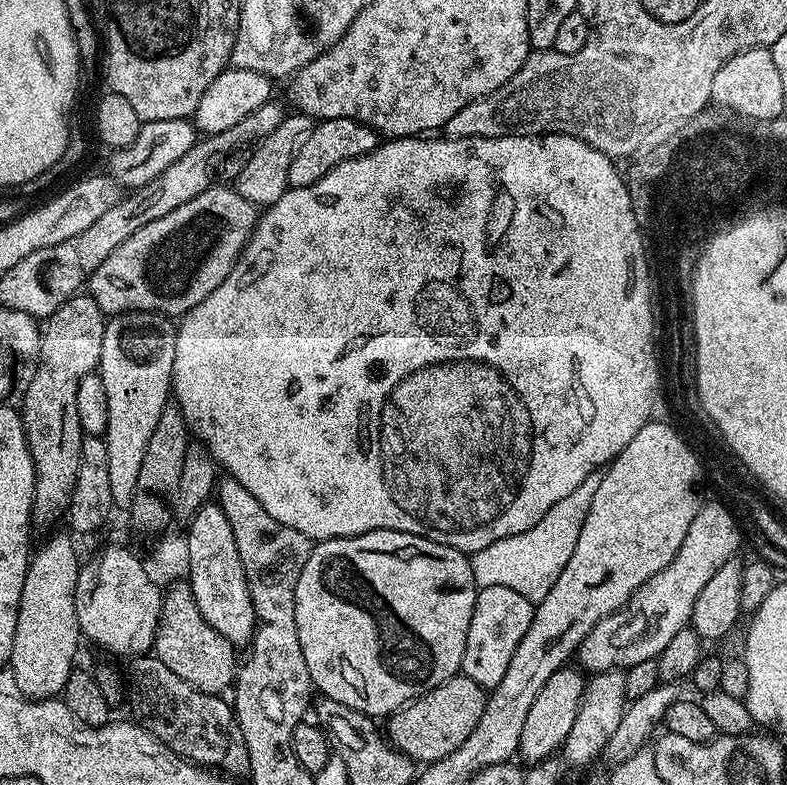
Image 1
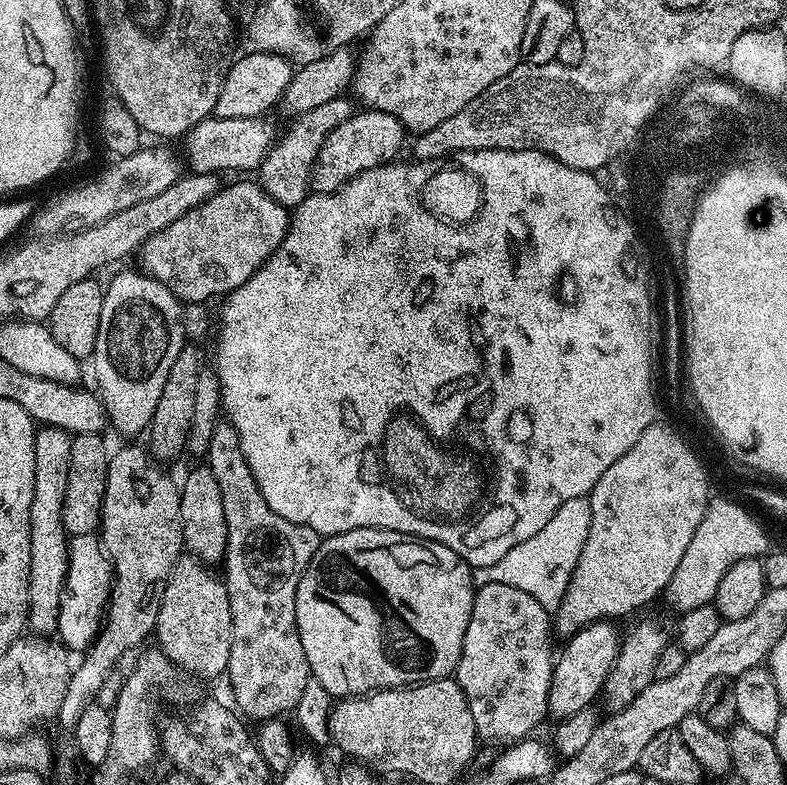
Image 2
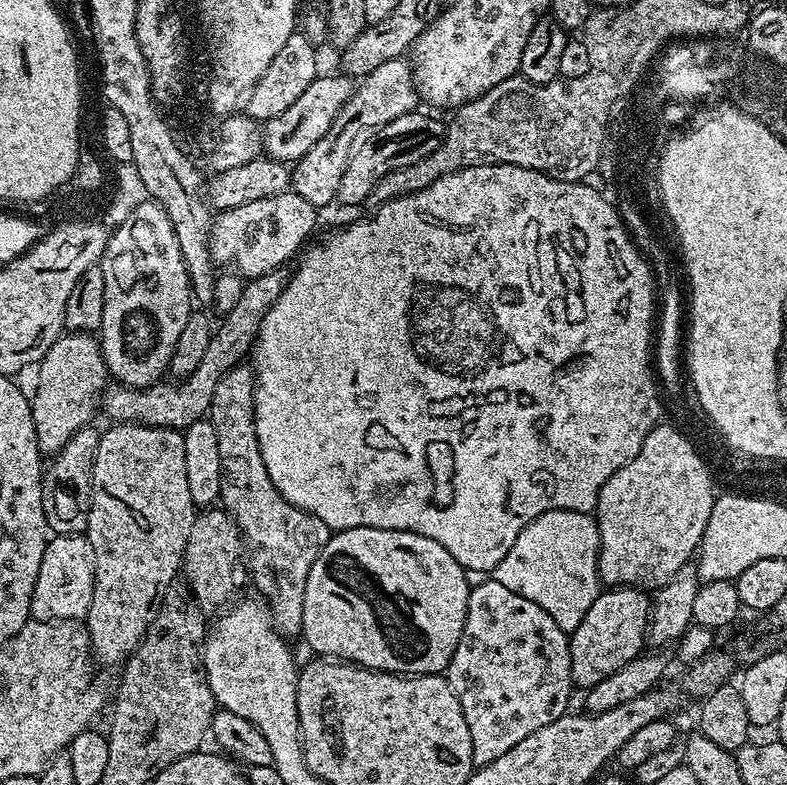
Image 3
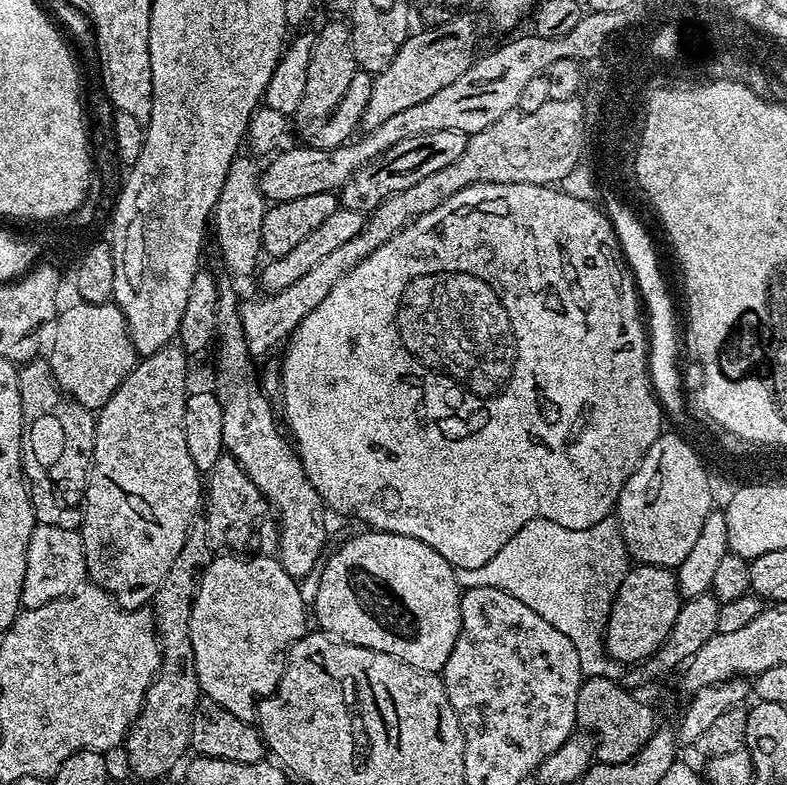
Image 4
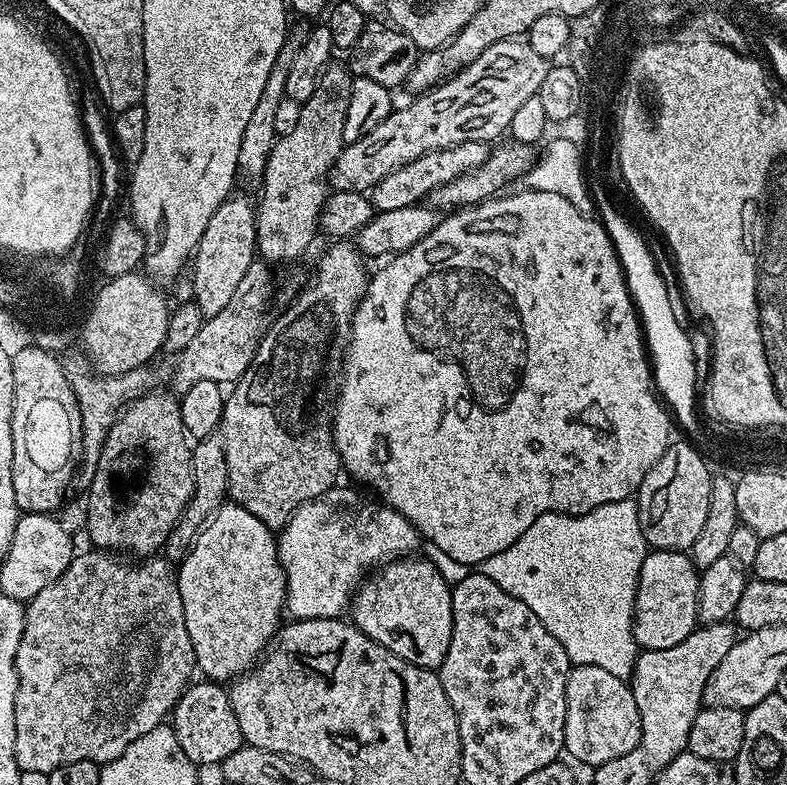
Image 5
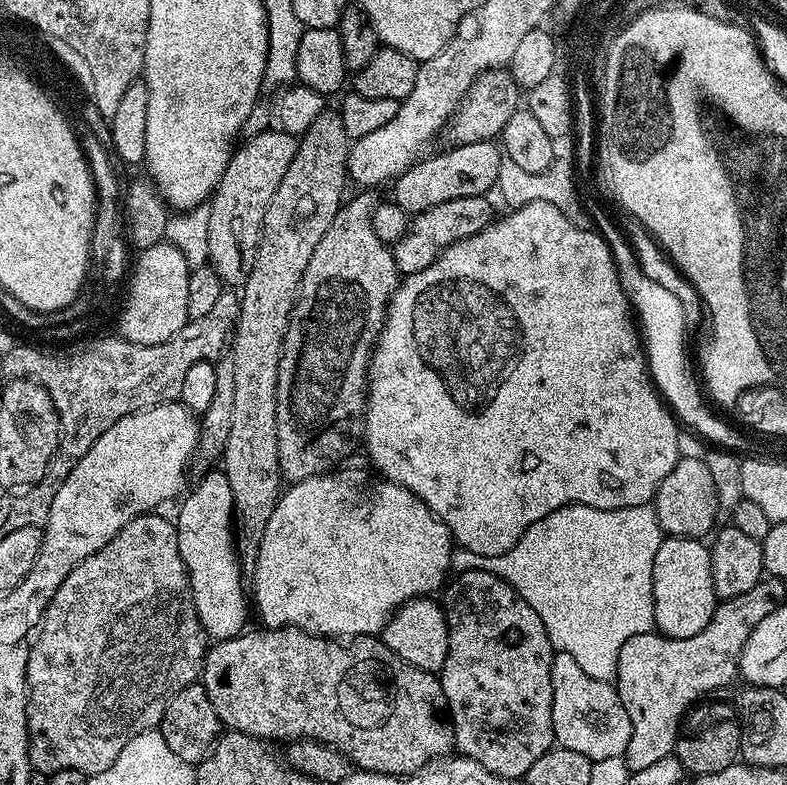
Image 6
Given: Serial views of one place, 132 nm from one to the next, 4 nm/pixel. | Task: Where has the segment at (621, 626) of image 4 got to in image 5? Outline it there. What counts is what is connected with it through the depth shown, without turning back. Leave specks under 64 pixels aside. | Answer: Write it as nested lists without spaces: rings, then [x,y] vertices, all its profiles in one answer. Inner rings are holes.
[[[661,548],[649,551],[648,557],[642,562],[642,570],[640,571],[640,585],[636,591],[636,609],[634,610],[634,618],[632,619],[632,633],[636,639],[637,645],[643,651],[650,650],[670,650],[670,646],[678,646],[678,642],[686,642],[686,638],[690,638],[690,634],[695,632],[700,619],[700,572],[691,555],[687,551],[675,552],[674,550],[662,550]]]

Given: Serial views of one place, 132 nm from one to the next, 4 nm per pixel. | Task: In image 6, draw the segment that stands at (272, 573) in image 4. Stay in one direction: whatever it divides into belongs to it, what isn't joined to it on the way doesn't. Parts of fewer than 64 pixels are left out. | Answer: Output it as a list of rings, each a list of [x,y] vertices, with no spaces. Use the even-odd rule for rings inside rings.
[[[223,470],[206,473],[190,488],[187,489],[188,497],[186,492],[179,501],[180,513],[174,516],[178,554],[182,554],[182,562],[188,571],[194,610],[205,633],[213,641],[229,640],[245,631],[248,608],[250,612],[250,600],[246,595],[246,576],[236,554],[232,514],[234,494],[230,494],[230,482]]]

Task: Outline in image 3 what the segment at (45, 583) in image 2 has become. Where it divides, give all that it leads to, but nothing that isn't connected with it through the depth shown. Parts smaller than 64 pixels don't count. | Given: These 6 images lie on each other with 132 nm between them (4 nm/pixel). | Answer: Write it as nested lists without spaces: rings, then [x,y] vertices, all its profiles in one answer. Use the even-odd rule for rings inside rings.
[[[65,331],[46,350],[35,372],[36,393],[31,393],[30,403],[36,441],[41,453],[55,454],[78,430],[93,423],[92,415],[97,415],[100,396],[110,380],[108,367],[95,335]]]

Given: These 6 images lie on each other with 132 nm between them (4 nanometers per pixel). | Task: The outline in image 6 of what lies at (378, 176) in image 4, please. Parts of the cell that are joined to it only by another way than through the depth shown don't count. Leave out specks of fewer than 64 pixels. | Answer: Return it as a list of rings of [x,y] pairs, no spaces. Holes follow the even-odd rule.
[[[483,140],[448,146],[445,149],[445,152],[433,151],[425,155],[396,177],[391,185],[391,199],[398,206],[402,206],[404,212],[415,214],[430,210],[430,206],[442,206],[442,202],[450,202],[450,198],[488,196],[497,187],[502,163],[502,149],[499,143]]]

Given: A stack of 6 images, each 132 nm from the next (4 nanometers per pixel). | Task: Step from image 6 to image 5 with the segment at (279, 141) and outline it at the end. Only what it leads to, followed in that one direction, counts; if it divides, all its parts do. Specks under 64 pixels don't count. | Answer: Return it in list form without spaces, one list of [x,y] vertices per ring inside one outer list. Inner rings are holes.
[[[233,194],[222,202],[222,206],[218,206],[218,210],[214,210],[214,218],[210,218],[206,234],[202,234],[190,260],[194,303],[203,316],[207,318],[218,314],[230,303],[230,298],[234,298],[234,290],[238,290],[238,282],[246,278],[246,270],[250,270],[254,263],[255,252],[256,210],[253,201]]]

